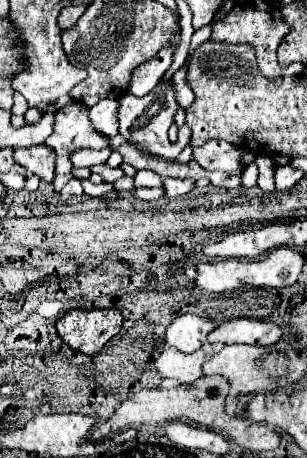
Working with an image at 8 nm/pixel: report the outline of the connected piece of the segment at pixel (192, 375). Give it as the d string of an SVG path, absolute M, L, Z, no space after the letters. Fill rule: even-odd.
M205 343L201 349L197 349L195 353L189 353L189 355L179 353L177 349L165 349L153 361L153 365L161 377L169 377L179 383L193 383L203 375L201 365L211 355L215 355L215 351L221 351L221 347L223 347L221 343L217 343L217 345Z

